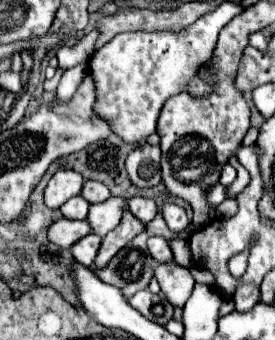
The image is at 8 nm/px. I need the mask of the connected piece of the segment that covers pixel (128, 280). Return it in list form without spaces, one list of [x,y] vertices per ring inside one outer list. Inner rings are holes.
[[[158,212],[156,218],[146,226],[146,232],[138,234],[128,246],[124,246],[102,270],[92,270],[102,282],[116,286],[122,290],[126,298],[134,296],[138,290],[146,288],[154,274],[154,260],[146,248],[146,240],[150,236],[168,234],[168,236],[182,236],[188,238],[190,230],[184,230],[180,234],[174,234],[168,230],[162,214]]]

